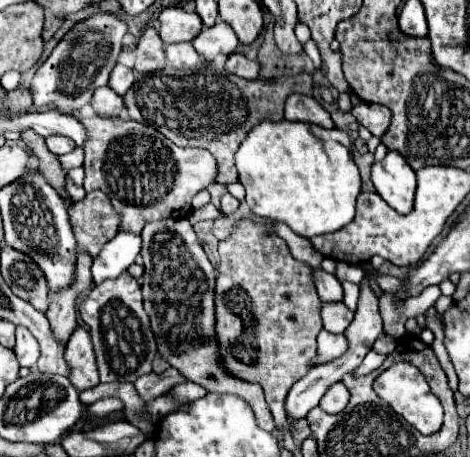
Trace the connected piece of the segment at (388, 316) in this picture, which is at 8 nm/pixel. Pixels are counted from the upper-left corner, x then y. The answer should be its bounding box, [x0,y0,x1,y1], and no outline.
[380,286,440,338]

